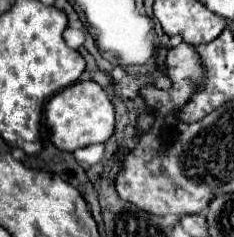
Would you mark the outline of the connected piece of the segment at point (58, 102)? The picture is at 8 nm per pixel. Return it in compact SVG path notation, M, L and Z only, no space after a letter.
M77 81L55 93L45 105L45 125L51 135L51 143L61 151L75 151L95 143L105 143L115 129L115 109L107 93L95 81Z

